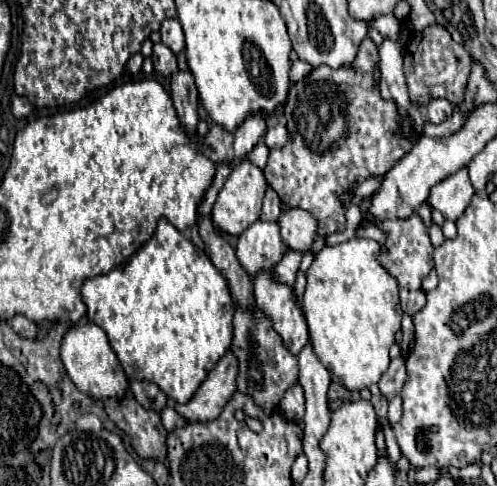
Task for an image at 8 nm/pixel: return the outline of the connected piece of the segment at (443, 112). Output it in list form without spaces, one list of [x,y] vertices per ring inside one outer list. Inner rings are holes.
[[[434,99],[432,103],[426,105],[426,111],[428,111],[428,121],[442,123],[452,115],[454,105],[448,99]]]

